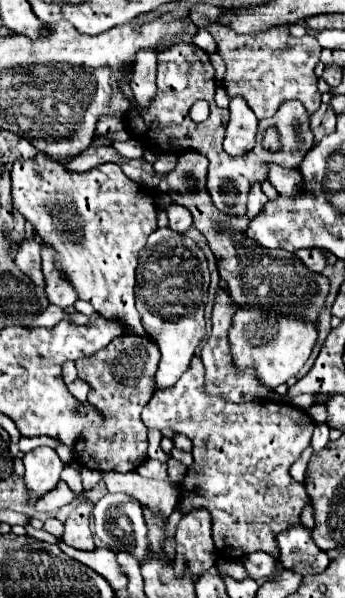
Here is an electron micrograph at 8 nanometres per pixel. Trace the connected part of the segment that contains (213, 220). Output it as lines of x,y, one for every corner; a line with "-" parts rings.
90,146
86,150
92,150
90,154
78,154
74,158
66,160
66,168
74,168
74,172
86,172
90,168
96,168
98,164
104,162
114,162
118,164
124,174
142,184
144,188
152,188
152,192
166,192
170,196
180,196
180,198
172,198
174,204
170,204
166,208
168,212
168,226
174,228
174,232
186,232
192,226
192,218
194,218
194,226
206,236
216,260
218,260
218,272
222,282
228,286
230,296
234,296
234,300
238,302
264,302
262,306
254,306
254,308
262,308
268,312
298,312
298,316
306,316
310,320
316,320
324,300
328,296
328,278
324,278
322,274
310,272
310,268
306,268
298,258
294,258
294,254
288,254
284,250
268,250
262,246
256,246
256,242
246,236
248,224
250,220
246,216
228,216
224,212
218,212
218,208
214,208
212,198
206,190
206,170
208,170
208,160
202,154
196,152
184,152
180,154
180,160
176,162
176,168
170,170
168,174
158,174
152,164
148,164
144,158
124,158
120,156
112,146

